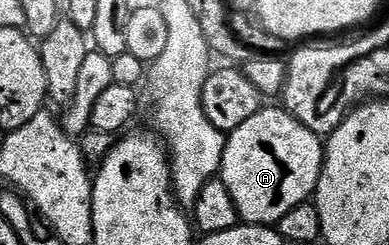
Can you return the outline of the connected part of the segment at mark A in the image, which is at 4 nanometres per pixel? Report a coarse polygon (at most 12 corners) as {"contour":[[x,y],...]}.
{"contour":[[283,106],[227,136],[219,178],[248,225],[313,198],[324,143]]}

